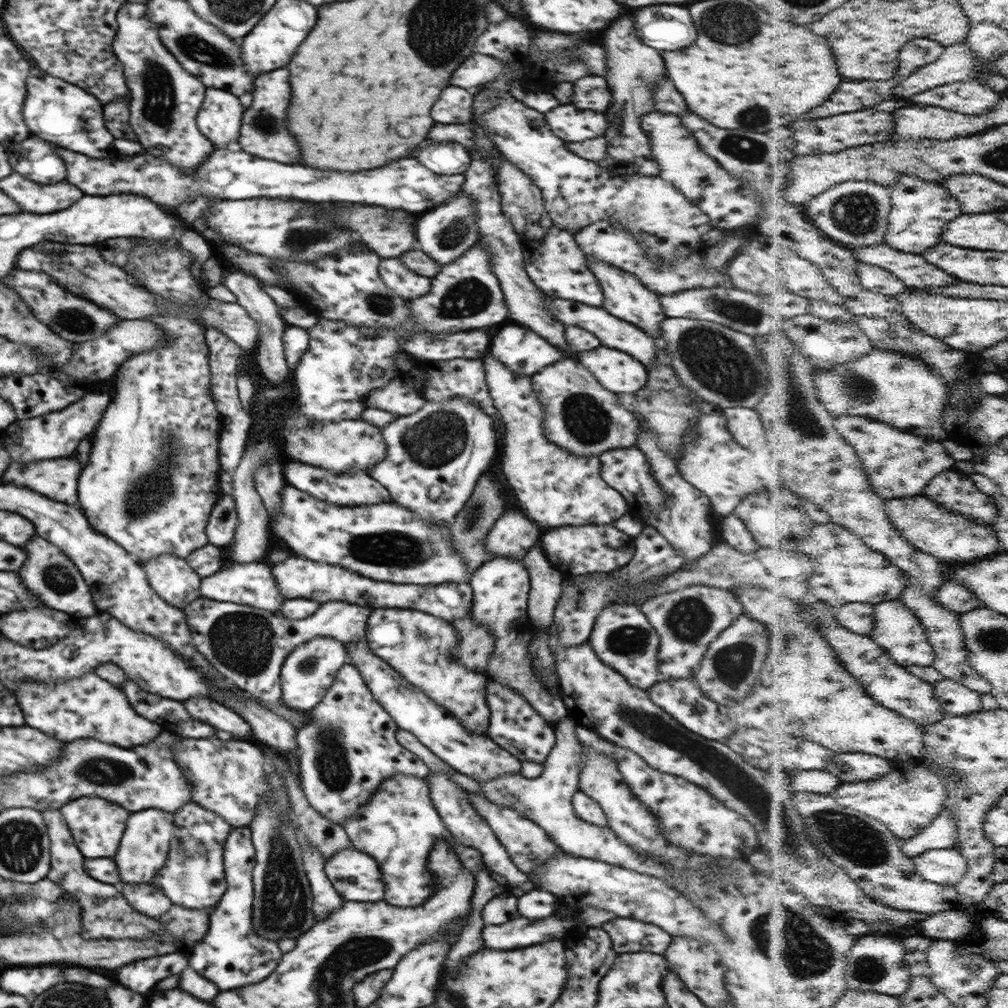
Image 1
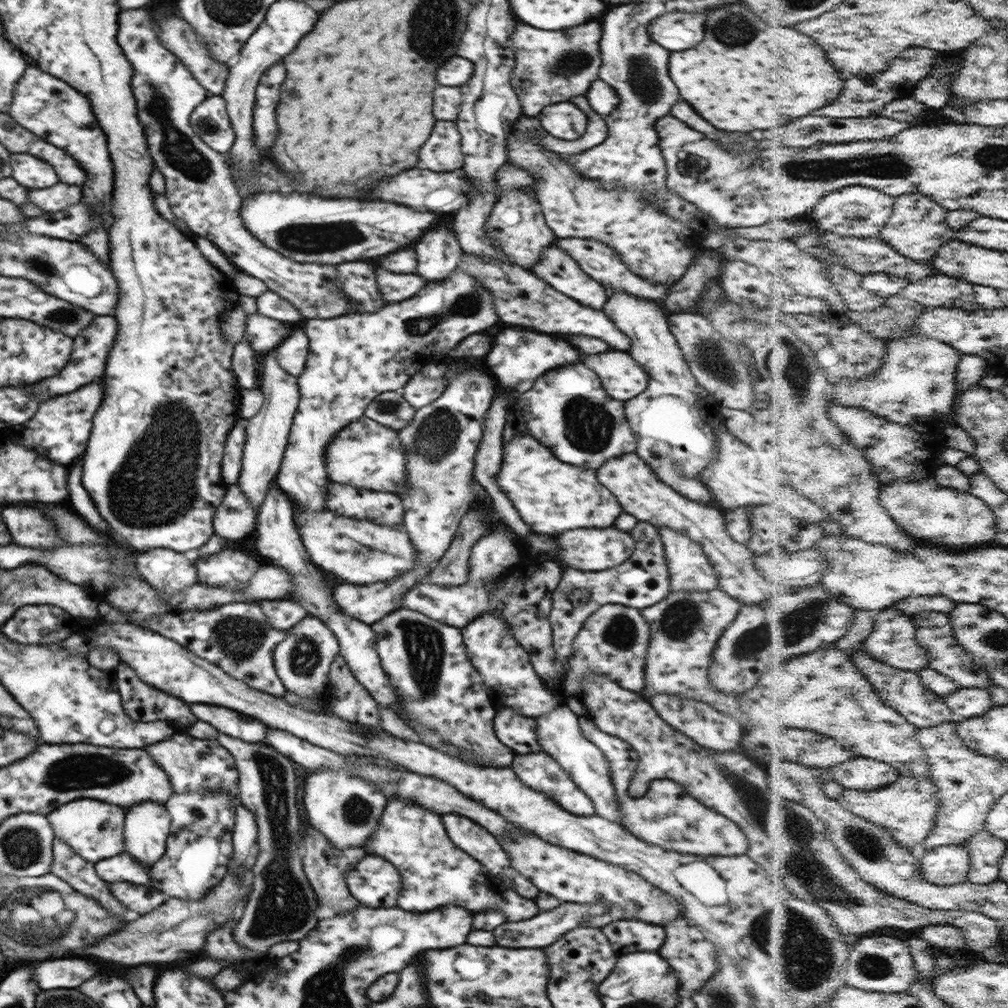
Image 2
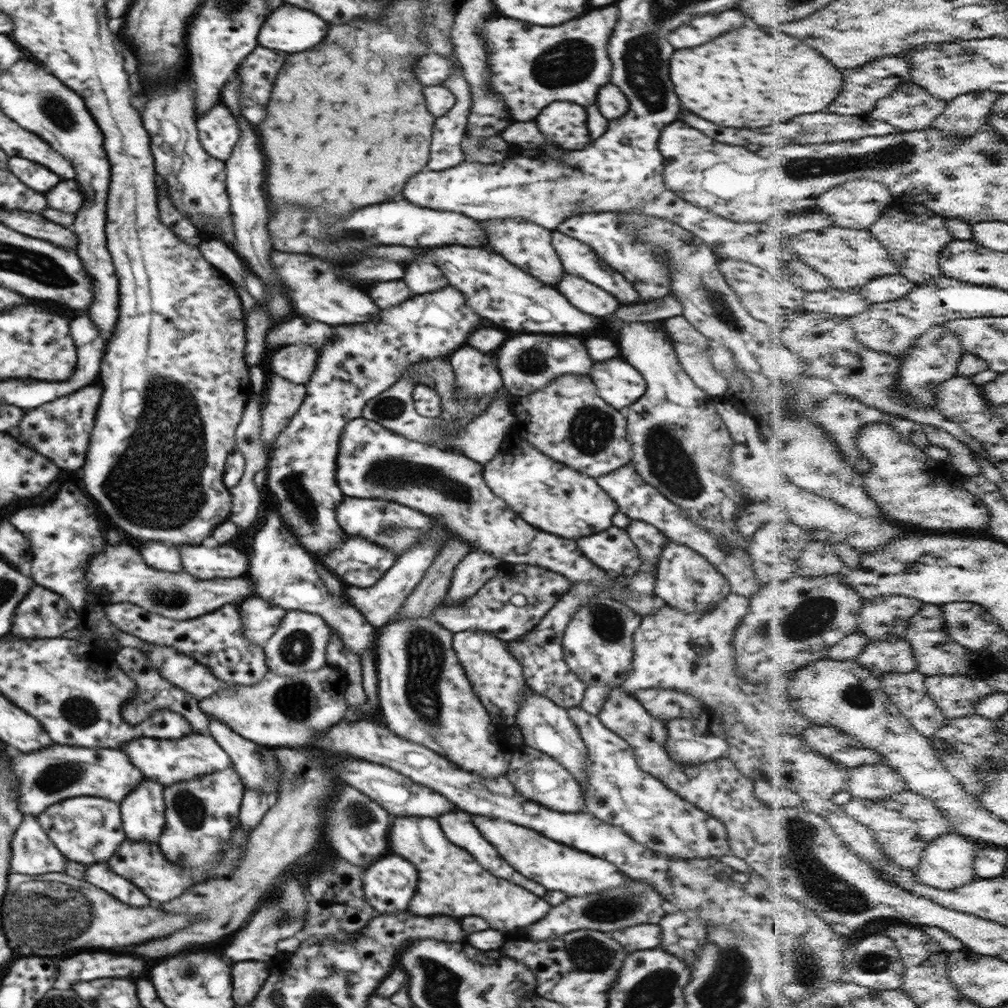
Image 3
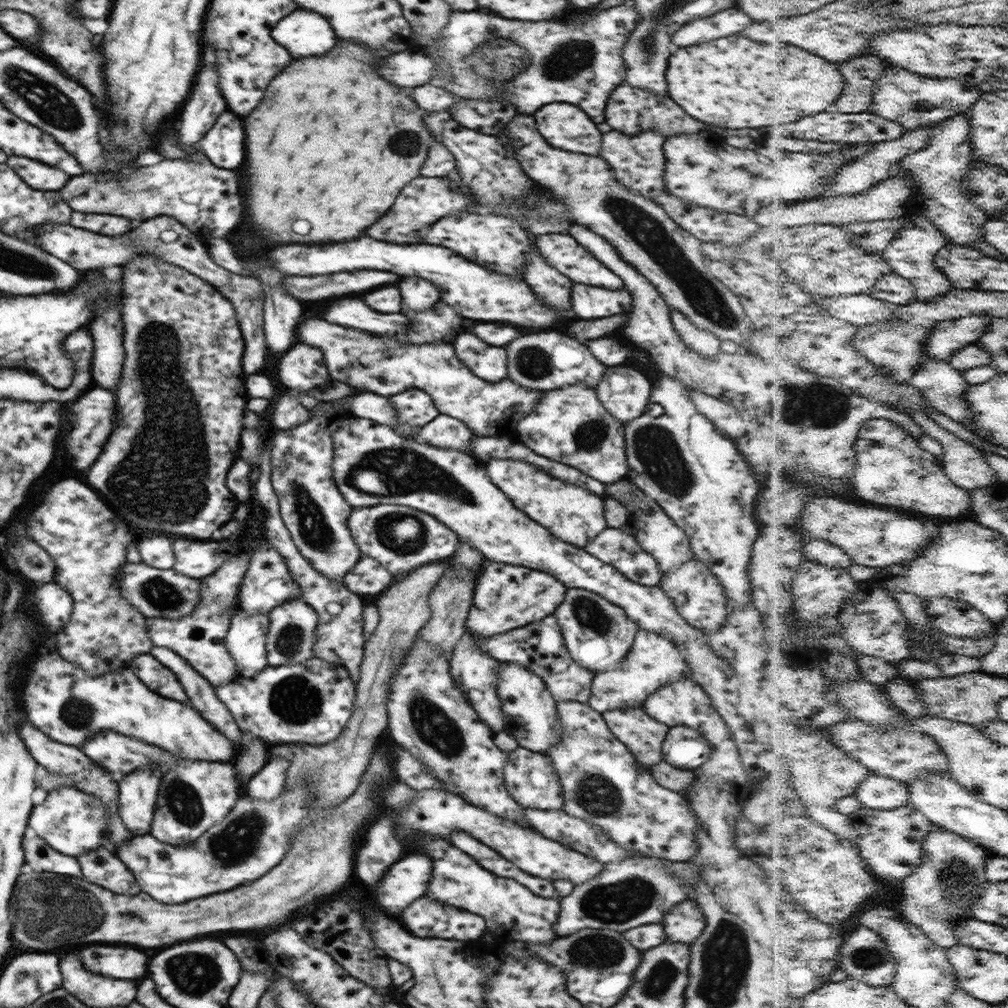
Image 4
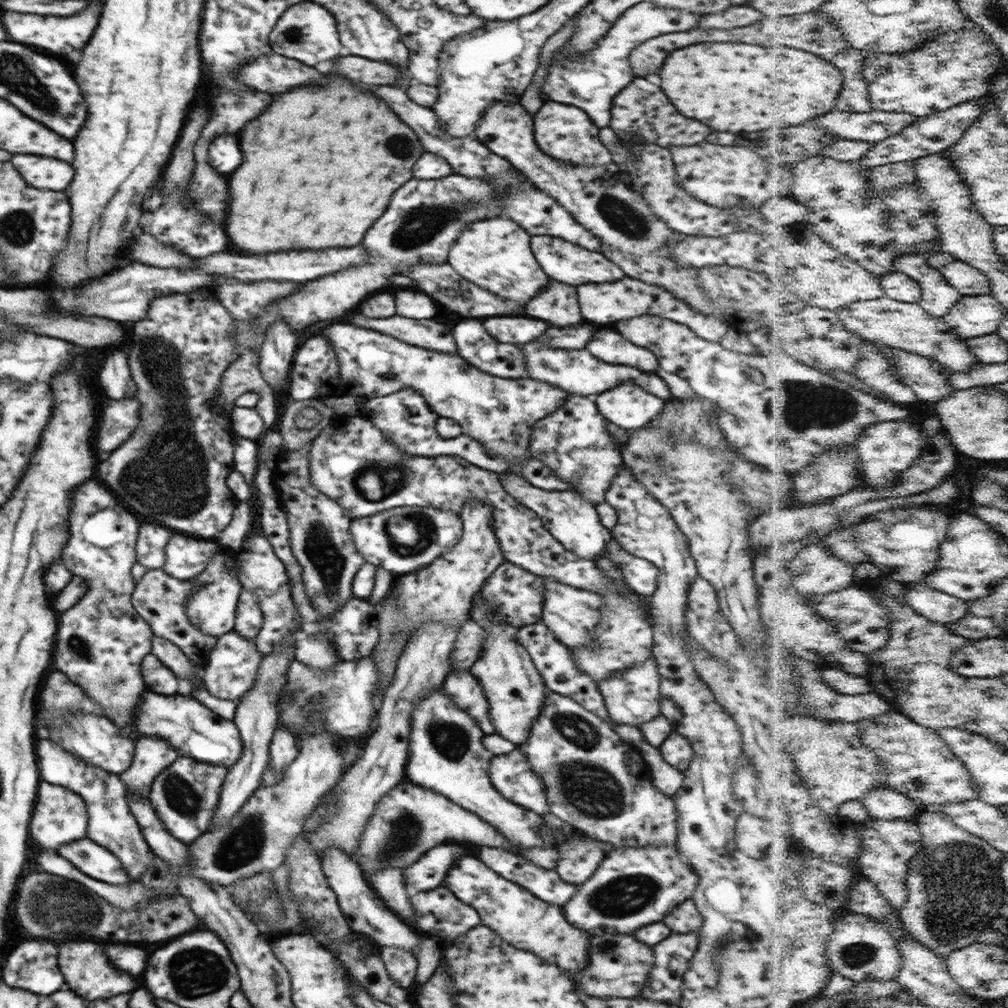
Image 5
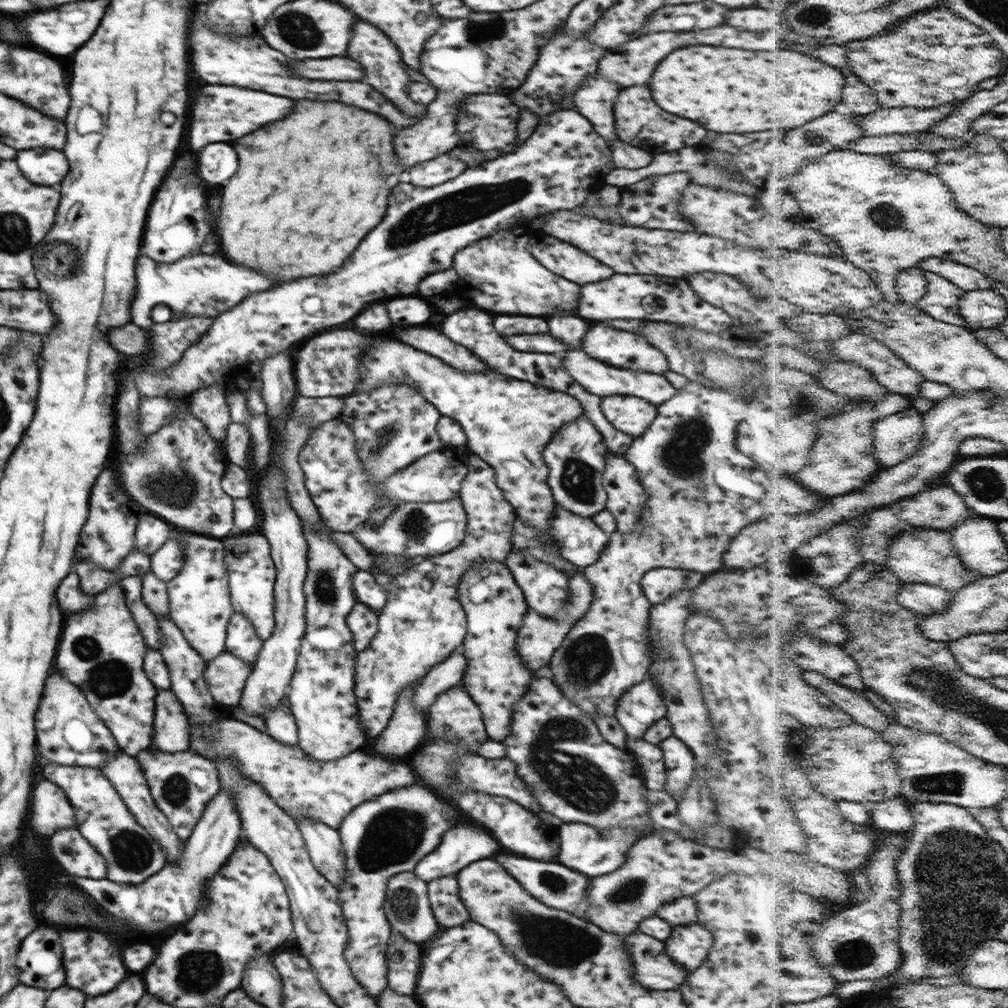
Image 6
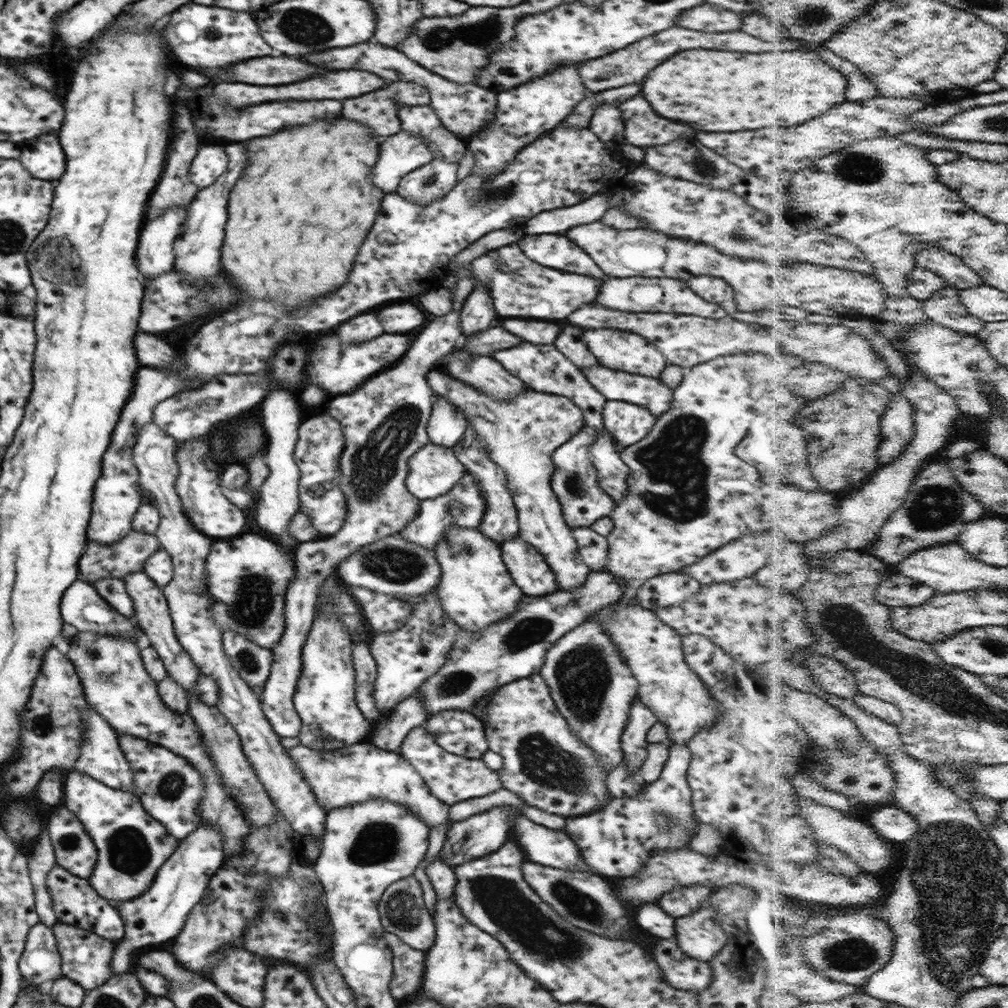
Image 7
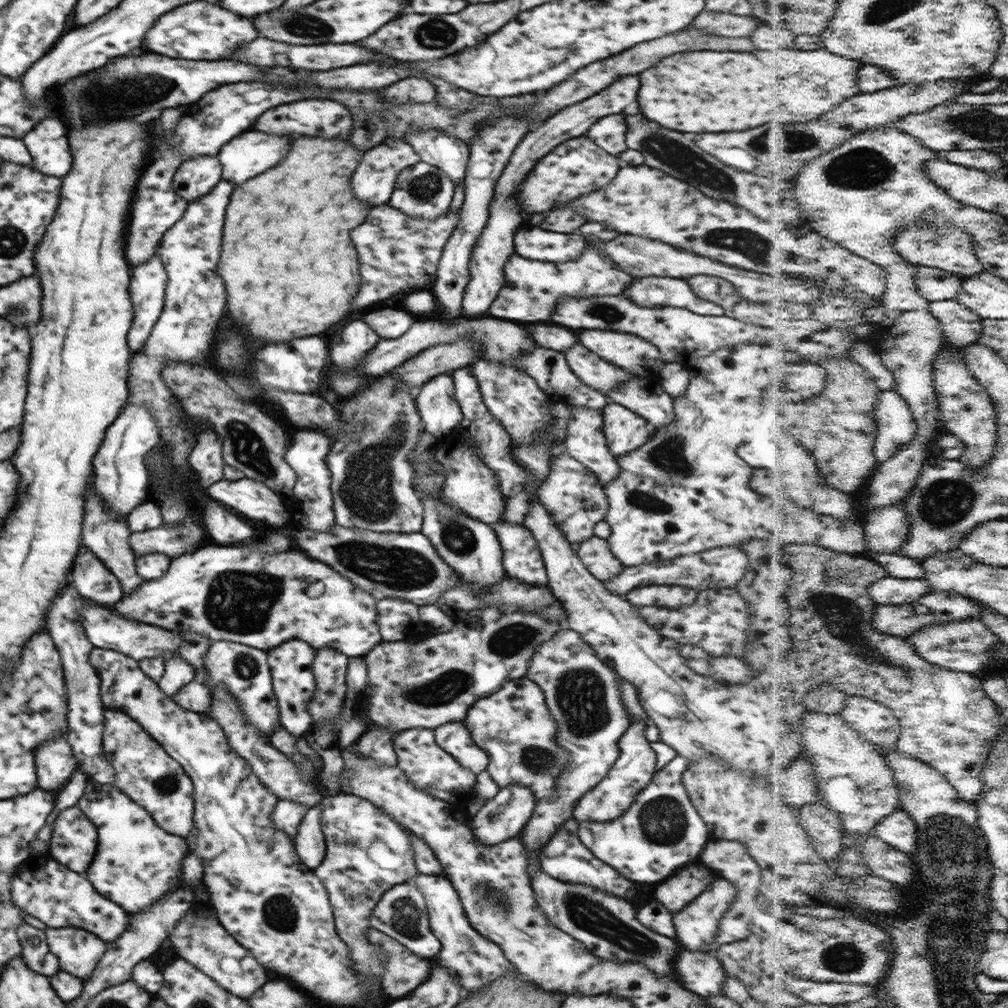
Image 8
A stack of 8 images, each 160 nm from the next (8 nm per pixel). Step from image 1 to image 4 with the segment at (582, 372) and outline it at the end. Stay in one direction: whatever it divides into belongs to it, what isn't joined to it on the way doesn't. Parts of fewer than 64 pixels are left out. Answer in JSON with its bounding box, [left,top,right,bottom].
[513,384,629,484]

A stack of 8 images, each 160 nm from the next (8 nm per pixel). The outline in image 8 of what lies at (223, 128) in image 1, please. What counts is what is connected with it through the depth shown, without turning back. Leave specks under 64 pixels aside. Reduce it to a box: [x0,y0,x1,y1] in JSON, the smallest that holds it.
[174,156,221,203]

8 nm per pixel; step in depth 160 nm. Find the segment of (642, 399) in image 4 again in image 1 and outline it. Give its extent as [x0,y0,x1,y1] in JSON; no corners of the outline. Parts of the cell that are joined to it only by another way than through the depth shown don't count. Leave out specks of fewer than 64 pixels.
[576,345,647,394]

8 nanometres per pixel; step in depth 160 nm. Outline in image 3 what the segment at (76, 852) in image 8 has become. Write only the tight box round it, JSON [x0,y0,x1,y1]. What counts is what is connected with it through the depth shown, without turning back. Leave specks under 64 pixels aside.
[85,863,154,907]

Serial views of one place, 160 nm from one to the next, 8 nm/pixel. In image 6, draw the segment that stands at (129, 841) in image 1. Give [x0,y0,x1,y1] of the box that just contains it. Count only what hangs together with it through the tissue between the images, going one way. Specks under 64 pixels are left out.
[148,689,191,752]

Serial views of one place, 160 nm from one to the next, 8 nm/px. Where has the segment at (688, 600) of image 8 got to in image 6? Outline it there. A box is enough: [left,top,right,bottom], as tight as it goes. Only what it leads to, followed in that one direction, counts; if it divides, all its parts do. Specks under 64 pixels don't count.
[640,568,707,604]

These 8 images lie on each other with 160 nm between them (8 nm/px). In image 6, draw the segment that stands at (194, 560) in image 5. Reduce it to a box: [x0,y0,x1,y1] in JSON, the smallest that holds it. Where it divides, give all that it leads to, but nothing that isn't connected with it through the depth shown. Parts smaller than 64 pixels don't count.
[150,538,184,583]

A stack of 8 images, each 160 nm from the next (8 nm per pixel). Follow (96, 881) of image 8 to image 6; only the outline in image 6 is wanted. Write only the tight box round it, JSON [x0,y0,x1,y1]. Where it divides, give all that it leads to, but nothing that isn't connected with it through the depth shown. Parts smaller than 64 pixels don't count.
[42,762,167,884]

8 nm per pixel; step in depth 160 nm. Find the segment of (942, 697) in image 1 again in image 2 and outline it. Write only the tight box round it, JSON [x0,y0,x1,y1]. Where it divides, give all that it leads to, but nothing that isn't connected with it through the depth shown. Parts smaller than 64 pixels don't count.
[946,687,996,719]

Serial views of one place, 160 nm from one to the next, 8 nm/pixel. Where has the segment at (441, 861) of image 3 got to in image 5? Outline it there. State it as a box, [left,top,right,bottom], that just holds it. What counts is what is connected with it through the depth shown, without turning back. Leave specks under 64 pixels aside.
[442,854,592,983]

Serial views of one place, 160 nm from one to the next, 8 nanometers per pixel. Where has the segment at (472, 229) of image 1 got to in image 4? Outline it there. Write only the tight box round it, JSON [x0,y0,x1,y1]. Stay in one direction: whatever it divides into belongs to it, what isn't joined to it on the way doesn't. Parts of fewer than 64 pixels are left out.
[400,278,440,310]

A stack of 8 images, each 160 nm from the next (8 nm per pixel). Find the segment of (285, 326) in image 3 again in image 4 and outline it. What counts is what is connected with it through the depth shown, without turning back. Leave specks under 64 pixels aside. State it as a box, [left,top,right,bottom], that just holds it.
[297,316,543,436]

